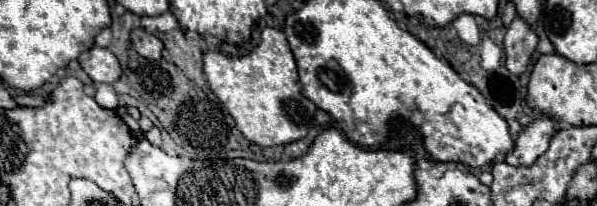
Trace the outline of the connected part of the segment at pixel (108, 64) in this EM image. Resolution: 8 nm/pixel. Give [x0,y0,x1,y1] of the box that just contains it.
[78,46,122,84]

